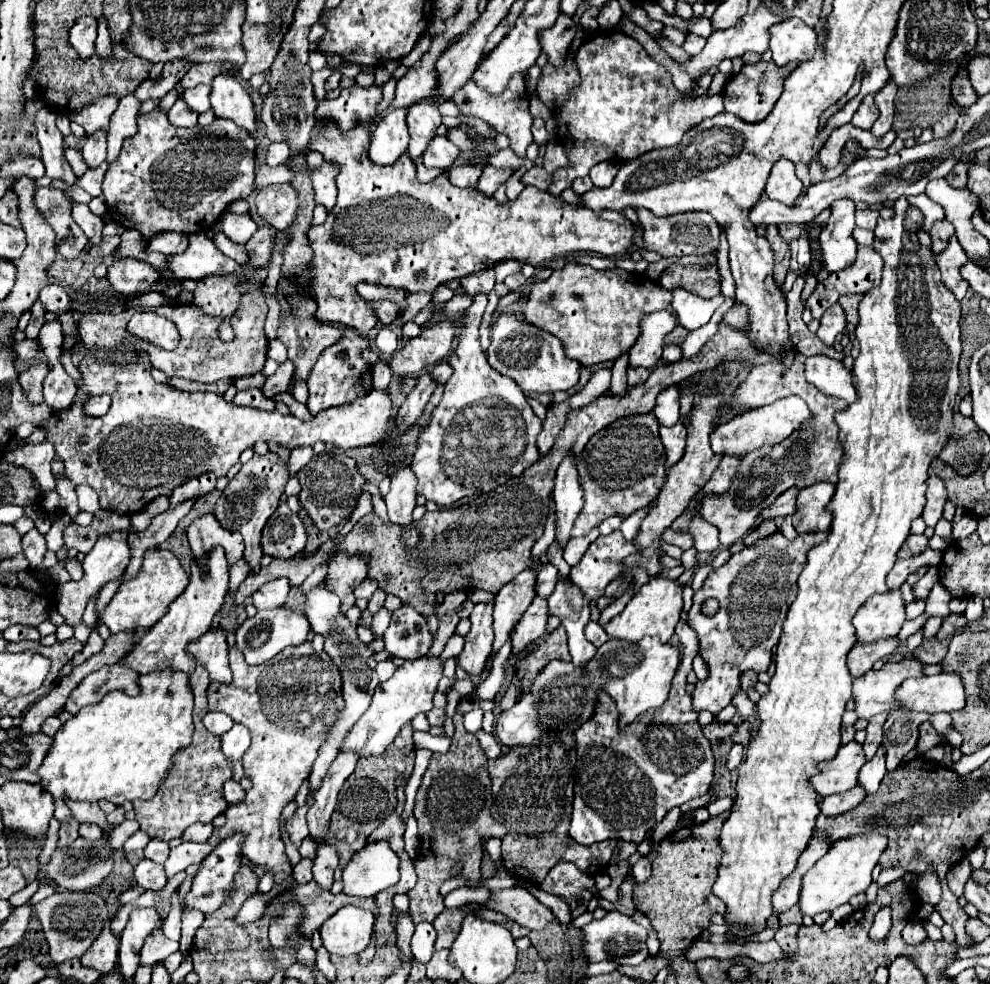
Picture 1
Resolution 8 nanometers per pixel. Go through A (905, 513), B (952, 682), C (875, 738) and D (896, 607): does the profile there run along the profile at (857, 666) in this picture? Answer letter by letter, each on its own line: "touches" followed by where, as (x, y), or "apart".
A: touches (846, 662)
B: apart
C: apart
D: touches (877, 640)

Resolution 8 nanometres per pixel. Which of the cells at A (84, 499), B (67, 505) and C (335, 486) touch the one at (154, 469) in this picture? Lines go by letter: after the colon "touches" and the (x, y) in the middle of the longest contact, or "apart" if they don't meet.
A: touches (94, 490)
B: touches (68, 479)
C: touches (338, 449)

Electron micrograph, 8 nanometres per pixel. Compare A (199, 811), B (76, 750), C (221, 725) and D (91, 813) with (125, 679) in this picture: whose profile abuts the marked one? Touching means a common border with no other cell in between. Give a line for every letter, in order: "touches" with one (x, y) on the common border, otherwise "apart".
A: apart
B: touches (109, 692)
C: apart
D: apart

